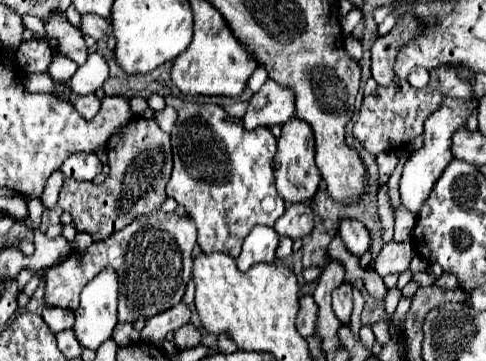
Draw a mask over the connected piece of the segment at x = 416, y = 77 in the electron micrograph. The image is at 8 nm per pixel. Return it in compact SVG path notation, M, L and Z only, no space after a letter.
M417 68L410 72L408 81L416 89L423 89L429 82L429 71L424 68Z

